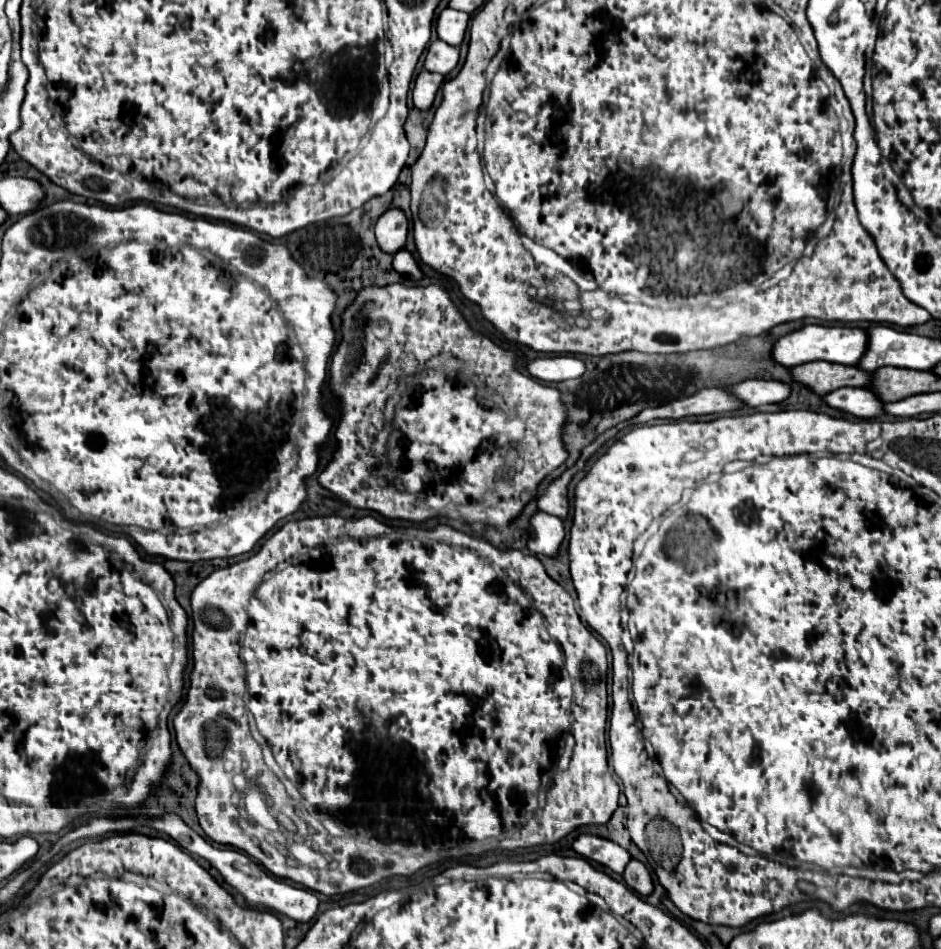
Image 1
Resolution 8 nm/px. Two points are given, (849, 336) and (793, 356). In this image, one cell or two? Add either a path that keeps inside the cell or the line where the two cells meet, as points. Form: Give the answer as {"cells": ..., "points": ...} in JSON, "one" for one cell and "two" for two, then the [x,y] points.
{"cells":"one","points":[[837,343],[802,347]]}

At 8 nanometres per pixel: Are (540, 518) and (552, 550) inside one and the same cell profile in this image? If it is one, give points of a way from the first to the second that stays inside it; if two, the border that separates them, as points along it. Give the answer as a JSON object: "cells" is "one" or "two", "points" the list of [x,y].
{"cells":"one","points":[[545,534]]}

